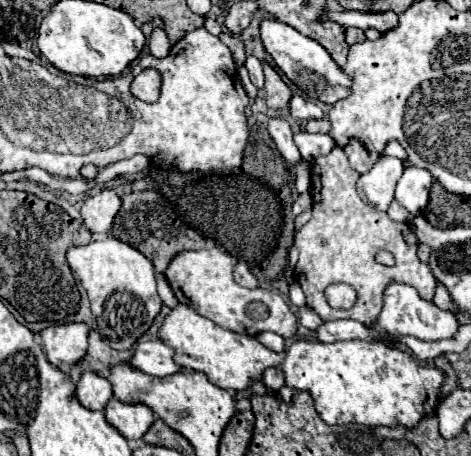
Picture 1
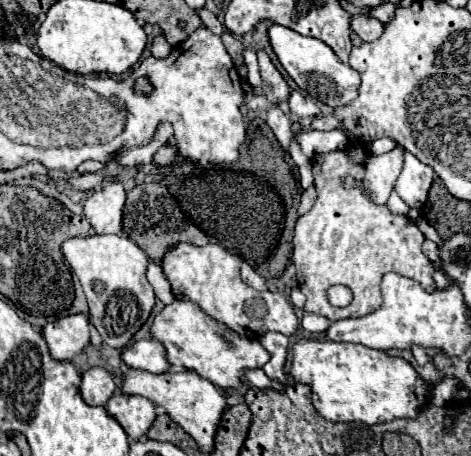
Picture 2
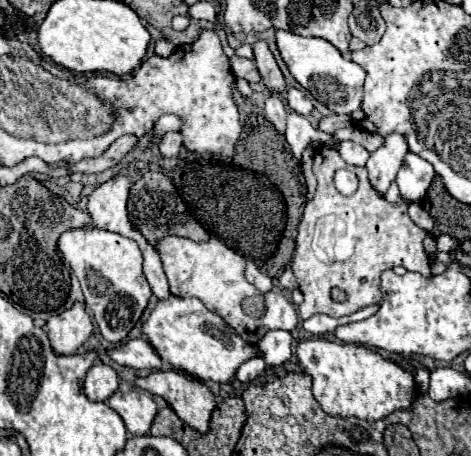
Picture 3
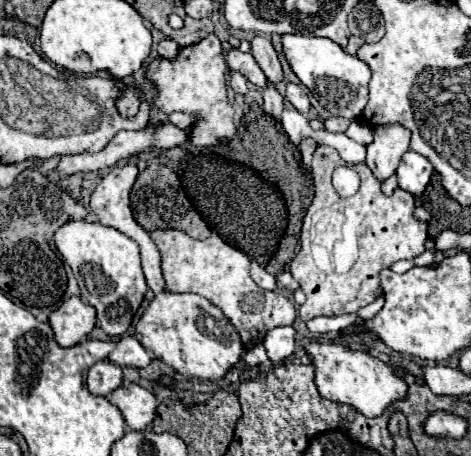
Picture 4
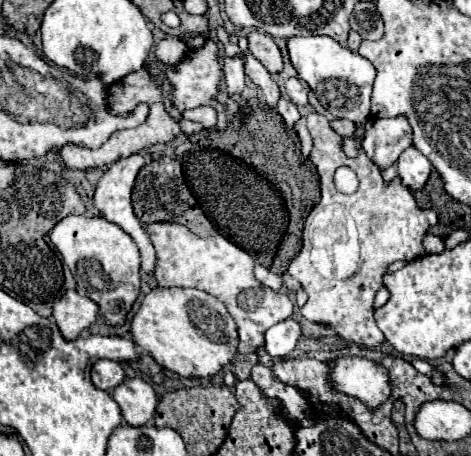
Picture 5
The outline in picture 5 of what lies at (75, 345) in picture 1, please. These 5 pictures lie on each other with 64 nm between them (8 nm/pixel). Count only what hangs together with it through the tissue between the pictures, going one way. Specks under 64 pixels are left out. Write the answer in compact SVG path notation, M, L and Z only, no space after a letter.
M68 290L52 308L52 318L58 324L64 340L76 340L82 330L96 322L96 316L96 304L86 296L80 296L76 290Z

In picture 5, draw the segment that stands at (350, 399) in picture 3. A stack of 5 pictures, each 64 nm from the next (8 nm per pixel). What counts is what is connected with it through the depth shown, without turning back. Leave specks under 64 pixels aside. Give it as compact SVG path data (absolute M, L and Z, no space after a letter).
M338 356L326 360L332 390L358 398L368 410L376 410L392 396L388 370L362 356Z

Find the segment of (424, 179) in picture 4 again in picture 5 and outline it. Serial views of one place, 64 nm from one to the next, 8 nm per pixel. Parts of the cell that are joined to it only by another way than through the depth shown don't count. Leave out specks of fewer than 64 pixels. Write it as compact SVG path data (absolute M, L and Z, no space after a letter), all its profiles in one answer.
M414 146L406 148L398 160L398 176L402 180L402 184L410 190L420 190L424 188L428 176L430 176L432 164L428 162L428 158L418 152Z

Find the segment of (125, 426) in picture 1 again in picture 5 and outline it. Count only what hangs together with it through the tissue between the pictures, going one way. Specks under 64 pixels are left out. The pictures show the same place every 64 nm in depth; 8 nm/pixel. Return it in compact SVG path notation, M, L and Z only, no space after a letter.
M140 376L126 378L120 386L116 386L110 392L112 400L120 406L122 416L128 426L144 426L154 418L158 396L152 390L148 382L144 382Z

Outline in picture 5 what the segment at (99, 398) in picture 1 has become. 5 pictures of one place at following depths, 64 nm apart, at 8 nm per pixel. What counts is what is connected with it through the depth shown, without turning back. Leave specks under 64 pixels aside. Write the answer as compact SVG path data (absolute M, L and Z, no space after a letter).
M98 360L90 370L90 378L98 390L110 392L112 388L124 382L124 370L114 360Z

